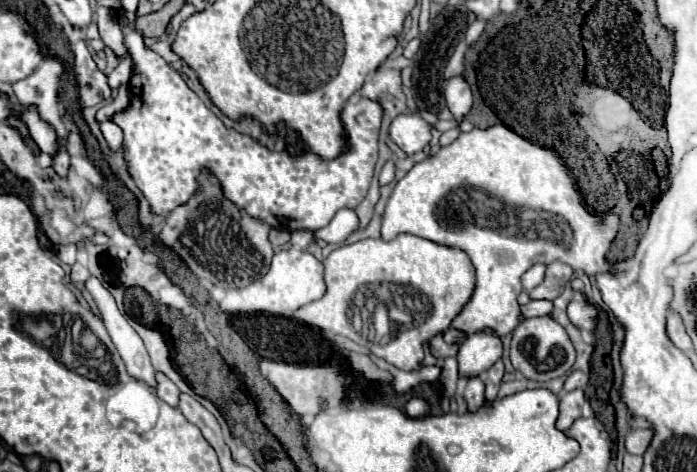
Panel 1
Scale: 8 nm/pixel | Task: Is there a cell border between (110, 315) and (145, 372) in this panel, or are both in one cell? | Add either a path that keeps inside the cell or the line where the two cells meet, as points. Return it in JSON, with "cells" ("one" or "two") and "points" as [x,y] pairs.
{"cells":"one","points":[[120,335],[146,361]]}

